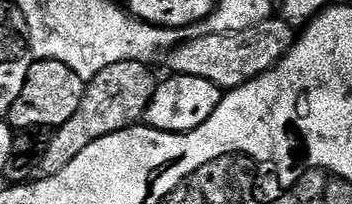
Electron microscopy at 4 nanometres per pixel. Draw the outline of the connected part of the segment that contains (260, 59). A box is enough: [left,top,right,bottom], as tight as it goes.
[168,19,292,91]

